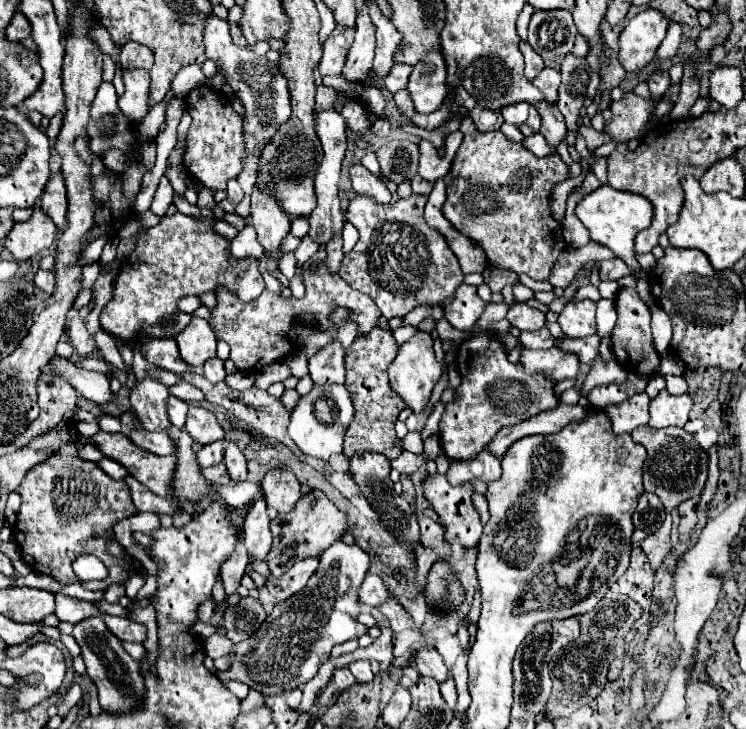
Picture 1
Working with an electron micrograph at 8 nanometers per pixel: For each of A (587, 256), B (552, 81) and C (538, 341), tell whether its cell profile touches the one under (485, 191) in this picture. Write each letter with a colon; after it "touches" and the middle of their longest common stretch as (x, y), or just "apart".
A: touches (556, 262)
B: apart
C: apart

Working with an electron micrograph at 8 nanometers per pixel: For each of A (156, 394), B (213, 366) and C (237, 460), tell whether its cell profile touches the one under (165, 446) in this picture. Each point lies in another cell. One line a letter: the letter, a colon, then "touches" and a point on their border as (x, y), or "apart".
A: touches (150, 430)
B: apart
C: apart

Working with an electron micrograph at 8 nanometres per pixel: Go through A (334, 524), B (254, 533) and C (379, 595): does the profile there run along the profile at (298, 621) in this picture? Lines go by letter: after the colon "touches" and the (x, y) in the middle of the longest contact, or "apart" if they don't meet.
A: touches (329, 546)
B: apart
C: touches (358, 589)

